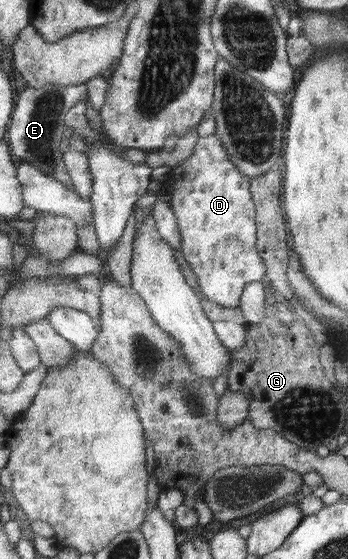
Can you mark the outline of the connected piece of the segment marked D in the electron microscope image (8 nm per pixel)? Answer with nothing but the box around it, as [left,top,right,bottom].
[164,134,267,308]

